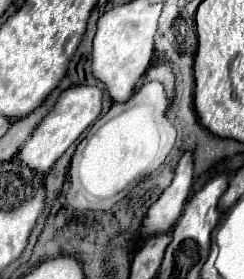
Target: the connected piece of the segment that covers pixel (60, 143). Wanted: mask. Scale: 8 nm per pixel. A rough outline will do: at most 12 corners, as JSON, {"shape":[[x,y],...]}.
{"shape":[[98,86],[64,90],[20,148],[38,172],[54,162],[102,110]]}

